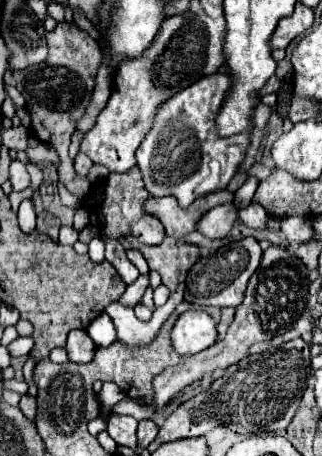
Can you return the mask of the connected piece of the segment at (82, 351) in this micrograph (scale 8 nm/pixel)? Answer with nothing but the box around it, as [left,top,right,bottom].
[66,329,96,363]

